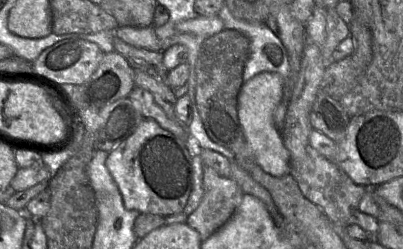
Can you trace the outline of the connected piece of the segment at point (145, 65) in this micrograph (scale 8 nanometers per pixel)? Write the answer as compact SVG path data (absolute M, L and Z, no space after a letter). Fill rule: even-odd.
M117 36L114 37L114 50L120 53L133 69L166 79L169 71L163 63L163 52L130 45Z

